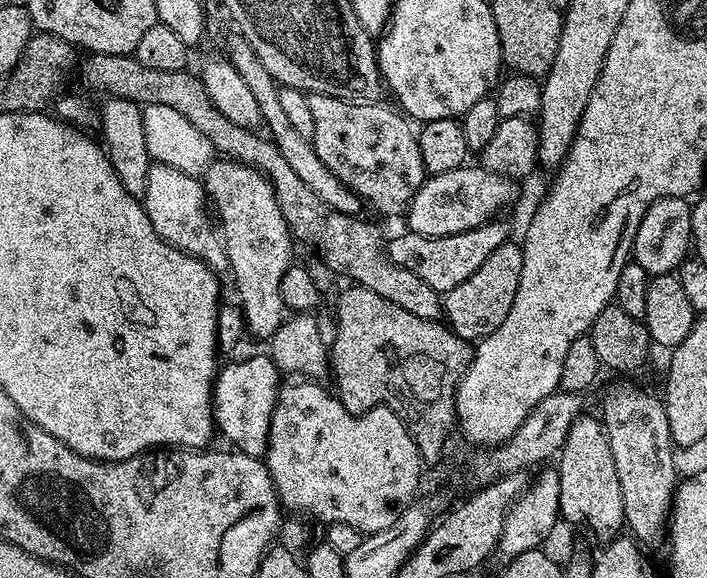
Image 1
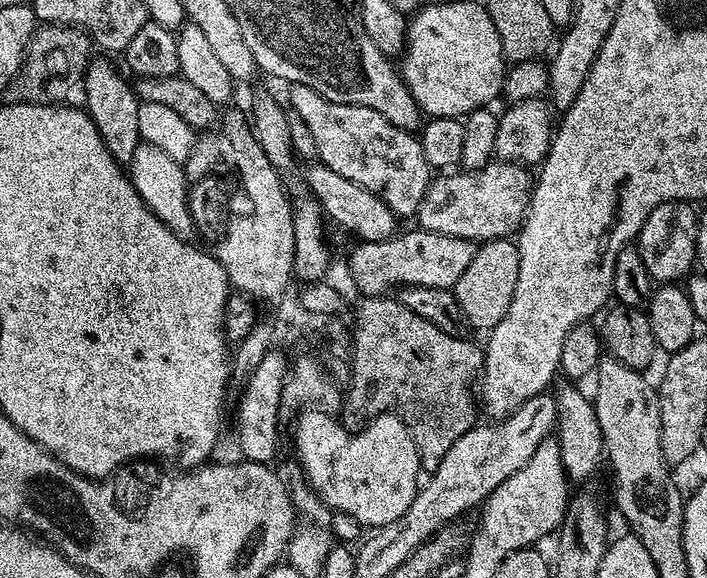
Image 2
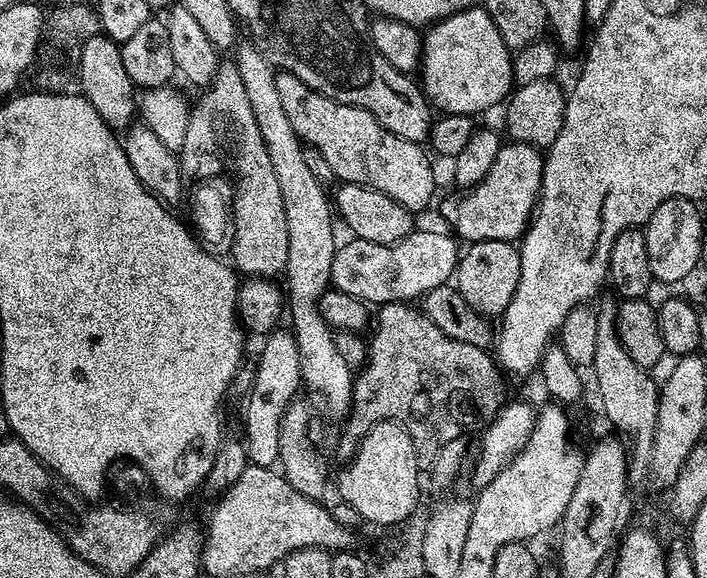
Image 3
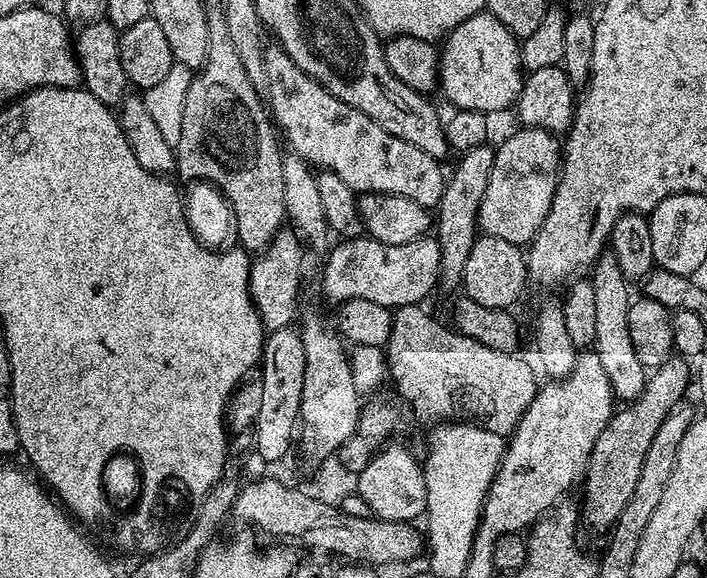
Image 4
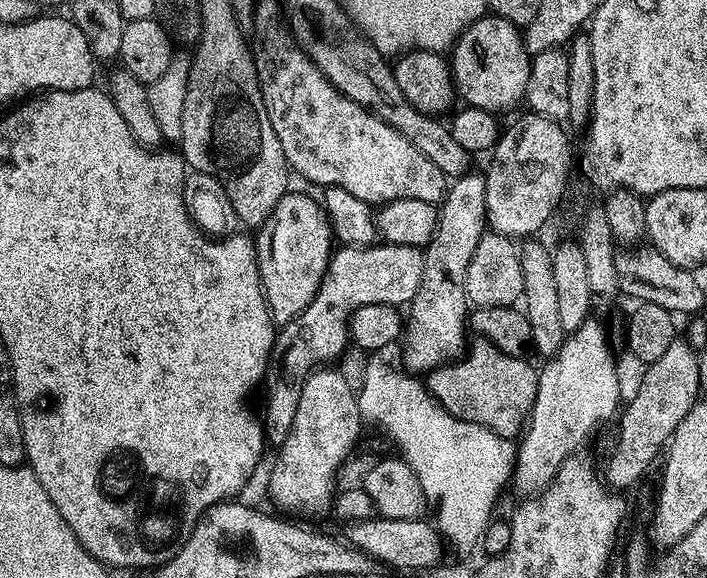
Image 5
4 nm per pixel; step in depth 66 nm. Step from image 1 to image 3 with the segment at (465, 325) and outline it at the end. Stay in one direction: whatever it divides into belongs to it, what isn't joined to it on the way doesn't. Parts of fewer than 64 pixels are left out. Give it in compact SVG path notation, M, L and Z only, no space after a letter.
M478 240L463 249L460 262L456 266L454 286L471 308L486 317L496 318L504 313L506 306L510 306L514 290L518 290L519 277L520 250L513 241Z

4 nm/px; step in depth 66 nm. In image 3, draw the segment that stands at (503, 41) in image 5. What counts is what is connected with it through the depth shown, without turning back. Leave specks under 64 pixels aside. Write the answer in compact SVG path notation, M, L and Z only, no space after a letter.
M473 6L436 21L423 33L422 39L424 59L420 61L418 76L433 109L475 117L476 112L484 112L495 104L503 105L509 99L514 88L513 53L502 42L498 26L494 26L483 6Z

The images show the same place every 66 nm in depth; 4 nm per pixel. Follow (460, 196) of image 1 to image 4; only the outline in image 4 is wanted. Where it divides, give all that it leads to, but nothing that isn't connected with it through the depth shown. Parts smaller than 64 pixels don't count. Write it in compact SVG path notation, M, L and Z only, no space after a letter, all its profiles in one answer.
M527 126L517 129L496 148L494 170L490 170L486 194L482 194L478 228L485 236L506 238L511 244L527 246L538 234L552 205L559 180L562 144L546 129Z

